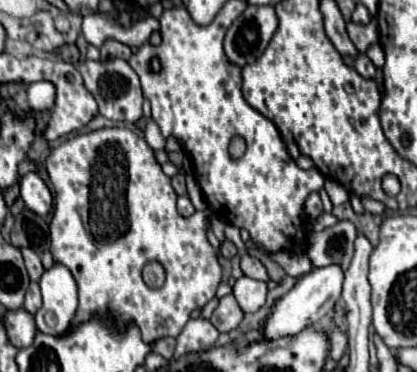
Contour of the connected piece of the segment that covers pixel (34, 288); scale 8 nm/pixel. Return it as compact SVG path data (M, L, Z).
M30 282L30 288L26 292L26 300L24 300L24 310L28 310L30 314L36 314L36 310L42 306L42 298L40 298L40 288L38 282Z

